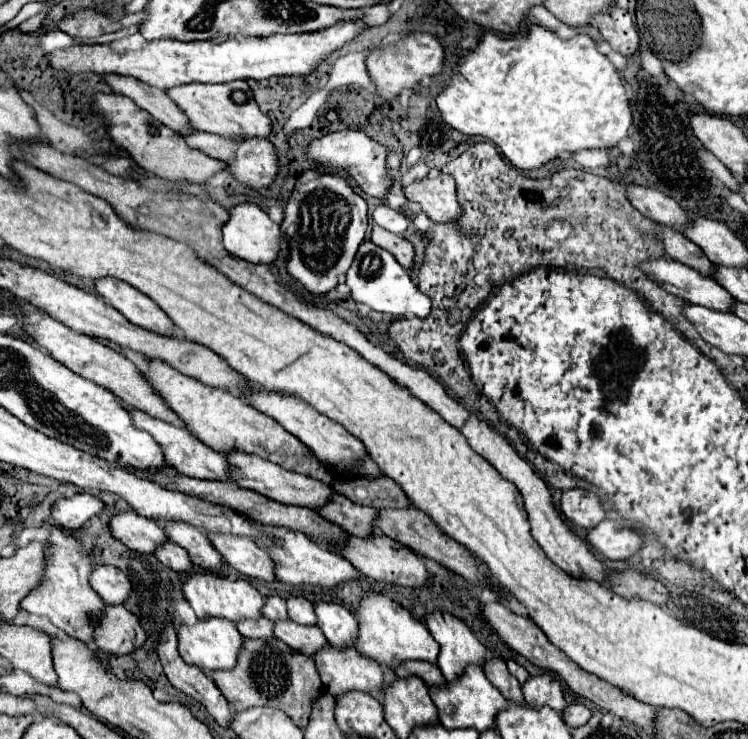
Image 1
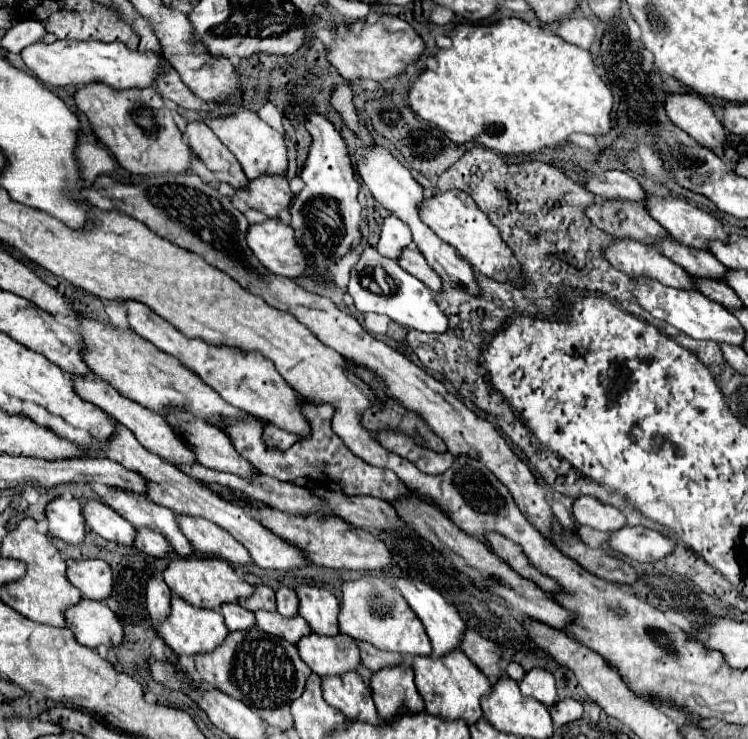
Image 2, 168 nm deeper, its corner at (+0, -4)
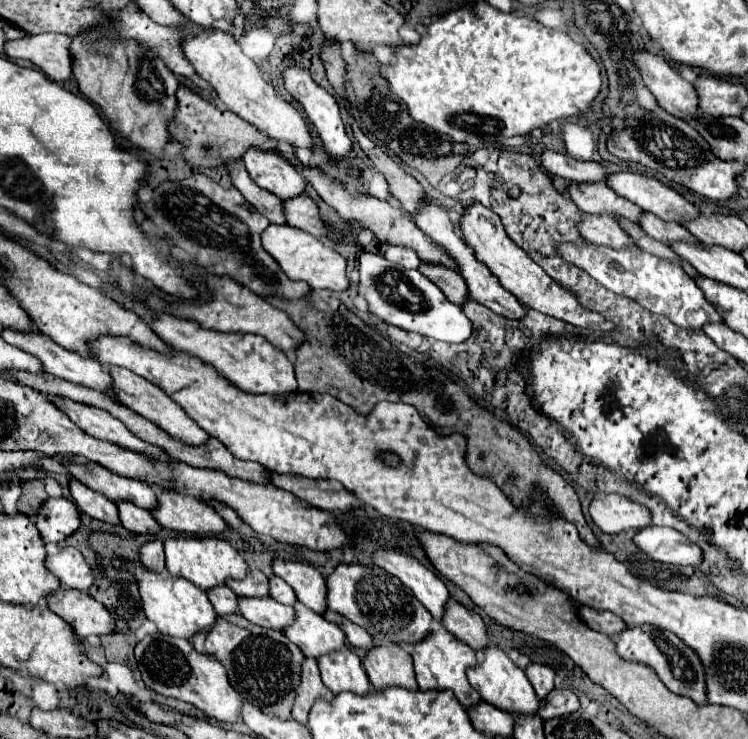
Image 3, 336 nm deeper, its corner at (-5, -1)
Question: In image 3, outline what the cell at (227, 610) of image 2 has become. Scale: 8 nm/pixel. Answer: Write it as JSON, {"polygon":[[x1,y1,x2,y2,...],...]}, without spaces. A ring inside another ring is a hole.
{"polygon":[[227,585,211,589,211,591,207,591,207,595,209,595,209,601,215,605,215,611,219,617,227,617,227,615,237,613,239,597]]}

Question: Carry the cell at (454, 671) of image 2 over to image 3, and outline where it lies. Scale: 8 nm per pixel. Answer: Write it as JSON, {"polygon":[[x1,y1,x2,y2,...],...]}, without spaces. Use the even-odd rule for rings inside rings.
{"polygon":[[441,625,433,627,429,637,425,637,423,641,419,641,415,645,413,661,415,661,415,673,417,673,417,683,419,683,421,691,451,689,465,709,469,709,471,705,477,705,481,701,479,693,469,685,467,675,465,675,469,667,475,667,479,663,477,653,469,645,465,645,463,641,459,641,457,637,447,633,447,629,443,629]]}

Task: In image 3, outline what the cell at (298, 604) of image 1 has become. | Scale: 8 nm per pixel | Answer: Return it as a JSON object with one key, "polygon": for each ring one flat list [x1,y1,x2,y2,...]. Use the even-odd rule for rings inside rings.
{"polygon":[[273,575,273,577,269,579,269,587,271,587,269,595,271,595,275,601,279,601,279,603,283,603,283,605,295,605,295,603,297,603,297,597,295,597,293,589,291,589,283,579,279,579,279,577]]}

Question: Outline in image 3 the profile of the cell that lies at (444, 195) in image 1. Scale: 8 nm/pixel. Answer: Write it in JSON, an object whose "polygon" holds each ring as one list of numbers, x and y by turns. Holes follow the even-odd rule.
{"polygon":[[479,201,465,207,465,213,457,221,457,229,461,233,461,239,475,251,475,257,483,265,487,265,491,275,495,275,499,279,499,283,507,291,511,291,523,305,527,305,531,309,537,309,545,315,551,315,555,319,567,321,571,325,593,329,593,331,607,331,607,329,615,327,611,321,607,321,599,313,583,309,579,305,579,301,575,299,575,295,561,289,519,245,515,245,515,241,509,239,509,235,503,229,503,223,501,223,499,215,495,215,491,209,487,209]]}

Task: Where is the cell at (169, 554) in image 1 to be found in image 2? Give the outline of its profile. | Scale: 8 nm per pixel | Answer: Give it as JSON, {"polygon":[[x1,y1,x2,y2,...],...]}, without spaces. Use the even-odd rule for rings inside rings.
{"polygon":[[138,528,136,536,134,536,134,546,154,558,164,558,166,552,170,550,168,542,154,530,150,528]]}

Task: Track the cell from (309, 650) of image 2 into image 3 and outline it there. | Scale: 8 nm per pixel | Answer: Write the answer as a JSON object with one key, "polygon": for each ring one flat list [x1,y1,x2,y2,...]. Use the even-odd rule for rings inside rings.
{"polygon":[[297,603,293,609,297,613,297,619,283,633,303,651,305,657,319,659,327,653,345,649,347,637,337,625,319,617,301,603]]}

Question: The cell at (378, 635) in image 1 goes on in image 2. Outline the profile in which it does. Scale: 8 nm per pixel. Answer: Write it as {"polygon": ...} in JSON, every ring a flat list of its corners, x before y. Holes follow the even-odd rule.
{"polygon":[[364,576,360,580,344,582,338,624,340,624,342,634,346,634,354,640,370,642,380,650,412,654,412,656,432,654,432,644,422,628,422,622,412,612,412,608,406,604,406,600,398,592,398,588,384,578]]}

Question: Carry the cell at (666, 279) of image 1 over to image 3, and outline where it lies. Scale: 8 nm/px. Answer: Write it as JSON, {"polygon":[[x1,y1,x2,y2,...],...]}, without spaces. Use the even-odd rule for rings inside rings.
{"polygon":[[583,215,585,219,579,223,579,231,583,239,593,245,607,245,611,249,637,247,635,241,621,229,617,219,607,215]]}

